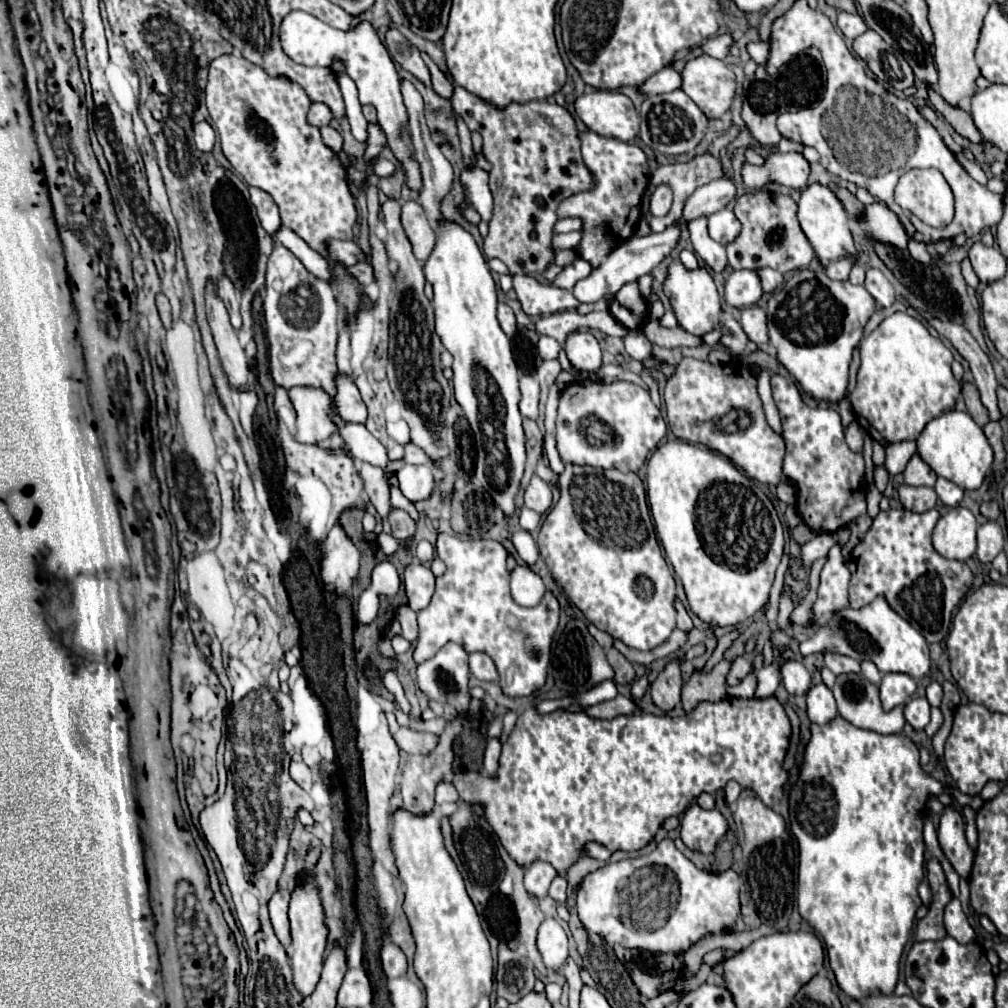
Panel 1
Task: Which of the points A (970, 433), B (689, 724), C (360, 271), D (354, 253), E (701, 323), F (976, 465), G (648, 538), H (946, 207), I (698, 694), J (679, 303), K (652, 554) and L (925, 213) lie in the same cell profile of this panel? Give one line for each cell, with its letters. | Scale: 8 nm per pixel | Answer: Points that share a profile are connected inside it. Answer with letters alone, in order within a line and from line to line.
A F
B
C
D
E J
G K
H L
I

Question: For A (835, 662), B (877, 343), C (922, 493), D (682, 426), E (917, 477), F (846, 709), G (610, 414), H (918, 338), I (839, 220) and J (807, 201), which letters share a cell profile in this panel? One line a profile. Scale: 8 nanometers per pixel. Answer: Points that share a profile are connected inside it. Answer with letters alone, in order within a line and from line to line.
A
B H
C
D
E
F
G
I J

